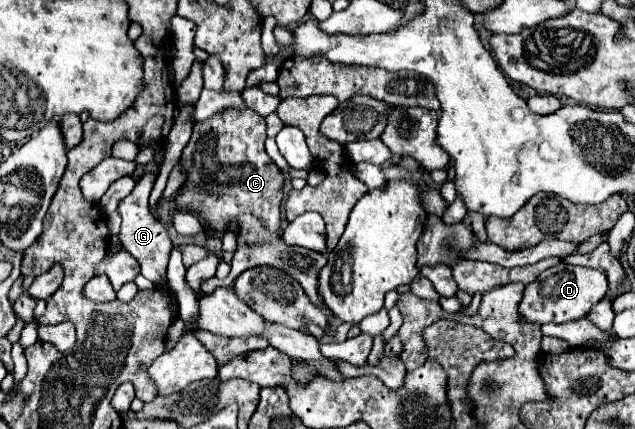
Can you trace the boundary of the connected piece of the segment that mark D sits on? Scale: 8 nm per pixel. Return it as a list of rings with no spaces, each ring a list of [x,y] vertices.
[[[565,262],[541,272],[541,276],[525,288],[523,300],[521,300],[521,314],[529,322],[571,322],[583,318],[605,294],[607,294],[607,276],[605,272],[585,268],[585,266],[567,266]]]

